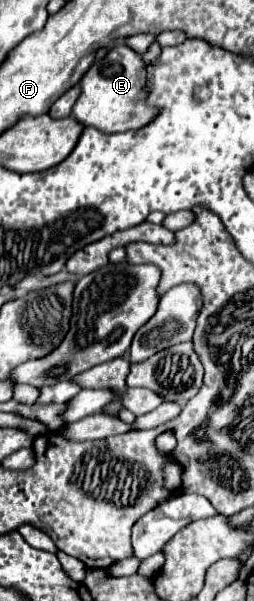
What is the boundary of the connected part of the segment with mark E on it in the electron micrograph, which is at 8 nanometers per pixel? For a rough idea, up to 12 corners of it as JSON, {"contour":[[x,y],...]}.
{"contour":[[120,42],[82,76],[72,118],[144,126],[144,62]]}

